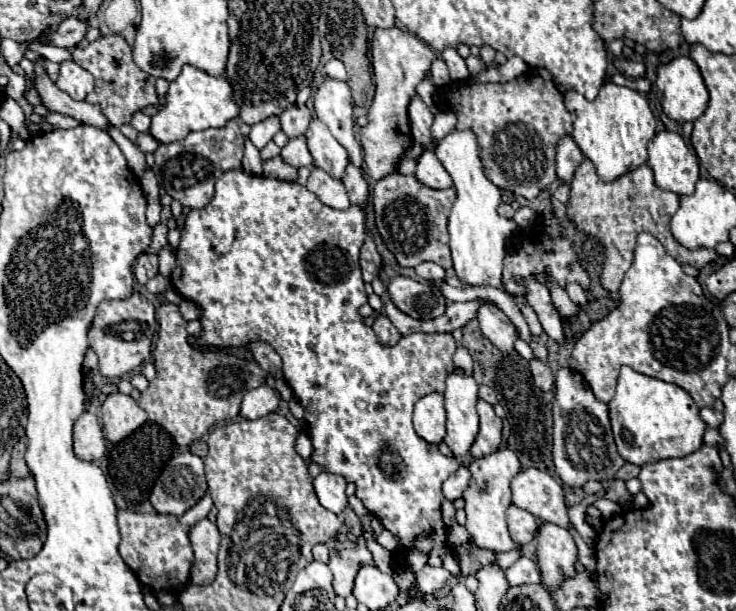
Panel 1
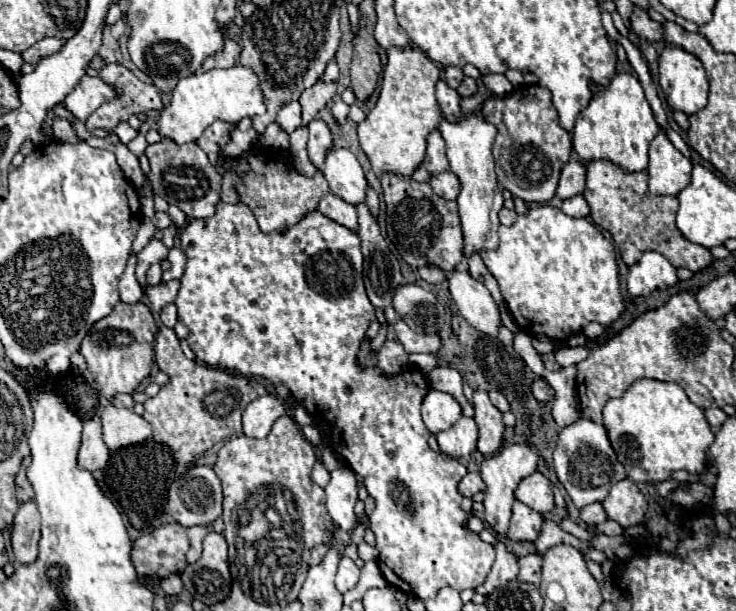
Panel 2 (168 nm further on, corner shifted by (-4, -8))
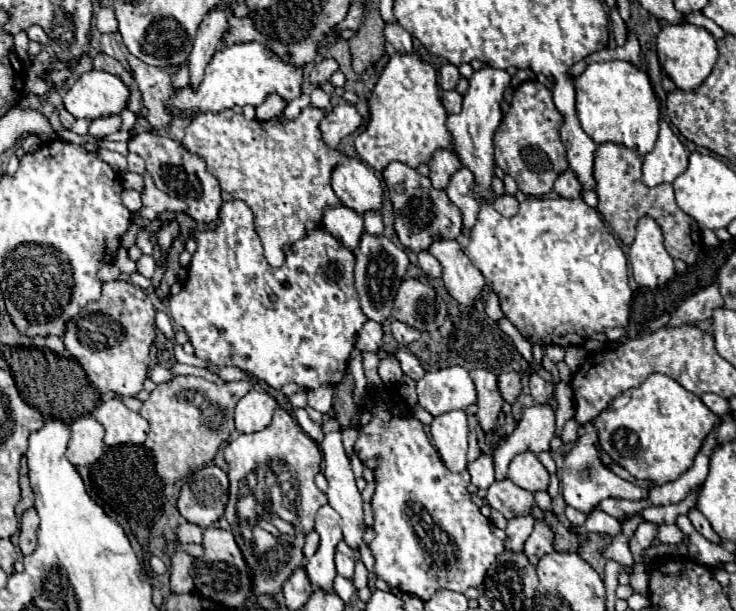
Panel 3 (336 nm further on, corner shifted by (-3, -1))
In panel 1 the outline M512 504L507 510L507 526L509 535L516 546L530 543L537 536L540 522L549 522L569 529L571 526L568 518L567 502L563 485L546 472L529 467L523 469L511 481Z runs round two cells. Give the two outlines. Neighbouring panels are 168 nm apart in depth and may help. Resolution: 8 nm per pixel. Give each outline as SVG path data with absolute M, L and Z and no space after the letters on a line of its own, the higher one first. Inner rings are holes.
M529 467L511 481L512 504L537 517L539 522L549 522L569 529L567 502L563 485L546 472Z
M510 505L507 510L509 535L516 546L530 543L537 536L539 521L532 513Z

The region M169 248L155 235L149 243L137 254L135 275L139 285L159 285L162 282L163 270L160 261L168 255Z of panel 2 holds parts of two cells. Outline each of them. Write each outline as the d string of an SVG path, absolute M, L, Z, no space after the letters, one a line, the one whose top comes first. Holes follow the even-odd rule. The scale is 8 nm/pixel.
M155 235L149 243L137 254L135 275L139 285L146 285L146 272L153 263L159 263L168 255L169 248L162 243L161 238Z
M153 263L146 272L146 284L149 286L159 285L162 282L163 270L159 263Z

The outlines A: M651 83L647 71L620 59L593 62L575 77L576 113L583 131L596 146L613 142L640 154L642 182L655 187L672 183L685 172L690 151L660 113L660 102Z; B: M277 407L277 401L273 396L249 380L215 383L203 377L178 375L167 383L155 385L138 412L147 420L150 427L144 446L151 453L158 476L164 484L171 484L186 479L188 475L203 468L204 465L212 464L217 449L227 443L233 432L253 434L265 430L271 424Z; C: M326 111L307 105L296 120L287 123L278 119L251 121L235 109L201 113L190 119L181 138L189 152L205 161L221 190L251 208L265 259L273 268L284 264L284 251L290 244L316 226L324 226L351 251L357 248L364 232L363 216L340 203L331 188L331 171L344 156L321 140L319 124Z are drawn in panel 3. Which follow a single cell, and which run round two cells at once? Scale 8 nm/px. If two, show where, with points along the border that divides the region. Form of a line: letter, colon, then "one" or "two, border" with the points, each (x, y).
A: two, border (662, 115), (658, 121), (658, 134), (654, 146), (649, 153), (642, 157)
B: two, border (256, 386), (235, 404), (233, 421), (236, 430)
C: two, border (340, 203), (331, 205), (323, 211), (322, 224)

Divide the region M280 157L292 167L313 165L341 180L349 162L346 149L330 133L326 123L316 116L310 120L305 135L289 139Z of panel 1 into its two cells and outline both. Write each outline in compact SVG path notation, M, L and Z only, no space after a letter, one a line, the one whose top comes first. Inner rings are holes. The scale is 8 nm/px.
M313 116L305 132L306 142L313 166L324 169L326 173L342 180L349 162L346 149L330 133L326 123Z
M305 135L301 137L289 139L288 144L282 148L280 157L288 165L292 167L309 167L313 165L313 158L310 156Z

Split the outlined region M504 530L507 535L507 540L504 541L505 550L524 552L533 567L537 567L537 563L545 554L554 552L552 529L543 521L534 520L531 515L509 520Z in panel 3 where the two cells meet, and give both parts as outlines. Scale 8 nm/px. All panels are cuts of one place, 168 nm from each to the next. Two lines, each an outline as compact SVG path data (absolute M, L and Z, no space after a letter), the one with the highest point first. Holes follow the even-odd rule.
M528 514L509 520L504 528L507 535L507 540L504 541L505 550L514 553L522 552L525 541L533 531L535 521Z
M535 521L533 531L525 541L522 550L533 567L537 567L537 563L545 554L554 552L553 540L552 529L549 529L548 525L545 525L543 521Z

